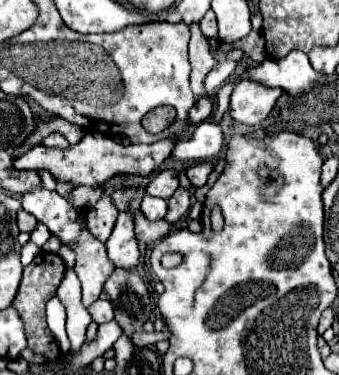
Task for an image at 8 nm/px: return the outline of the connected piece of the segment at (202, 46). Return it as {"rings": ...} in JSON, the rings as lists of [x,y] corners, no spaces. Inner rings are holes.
{"rings":[[[192,25],[192,39],[190,39],[190,65],[192,65],[192,73],[190,73],[190,83],[192,83],[192,91],[202,97],[204,95],[204,77],[206,73],[214,67],[214,57],[208,51],[208,41],[202,35],[198,25]]]}

